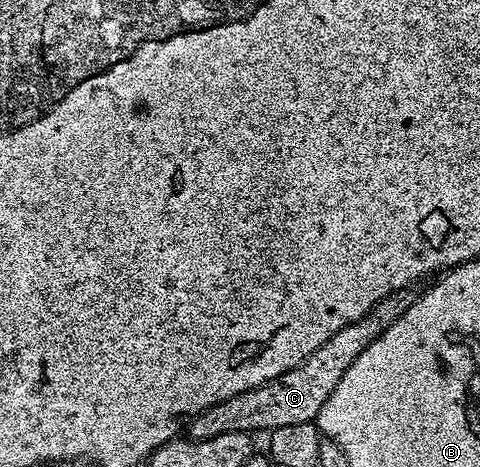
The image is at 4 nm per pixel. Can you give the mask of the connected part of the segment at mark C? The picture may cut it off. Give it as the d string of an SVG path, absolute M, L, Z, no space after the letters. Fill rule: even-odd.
M402 290L387 295L373 311L366 313L366 317L338 329L338 333L334 333L334 337L330 337L326 345L318 345L318 349L314 349L314 353L306 357L306 361L294 365L294 369L282 373L274 381L240 393L238 397L230 397L195 416L186 428L187 438L214 438L218 434L235 431L267 432L286 425L313 422L322 405L326 405L326 397L330 397L330 393L334 393L338 386L338 381L342 381L346 369L354 365L358 353L362 353L362 349L366 349L366 345L373 343L383 331L390 329L390 325L394 325L394 321L398 321L398 317L402 317L404 310L412 304L413 296L408 294L407 290Z

